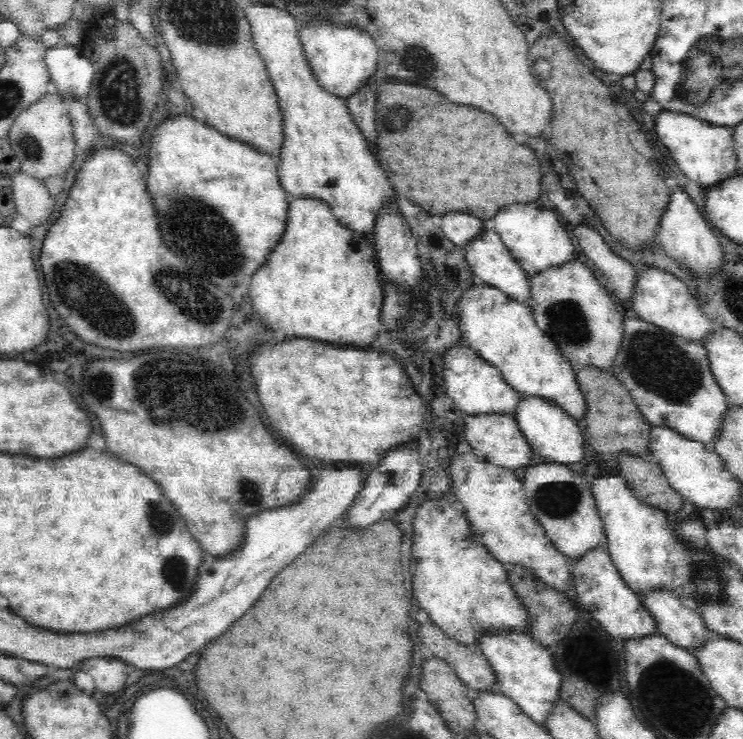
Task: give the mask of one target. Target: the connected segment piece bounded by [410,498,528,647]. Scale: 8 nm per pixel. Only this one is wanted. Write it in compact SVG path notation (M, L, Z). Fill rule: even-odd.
M451 498L444 504L428 500L418 506L413 520L412 554L410 572L414 584L414 600L446 635L454 637L465 646L476 646L477 638L488 629L514 627L528 632L527 614L512 592L507 581L507 566L498 562L483 546L469 538L469 526L463 511Z

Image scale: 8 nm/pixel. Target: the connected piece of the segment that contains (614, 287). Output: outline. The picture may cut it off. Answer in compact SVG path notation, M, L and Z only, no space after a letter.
M586 224L572 228L582 252L594 262L598 272L608 281L610 293L617 300L629 300L636 276L635 265L617 255L603 236Z

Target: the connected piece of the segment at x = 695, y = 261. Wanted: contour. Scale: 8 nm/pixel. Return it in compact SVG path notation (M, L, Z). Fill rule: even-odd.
M670 186L669 201L659 216L656 238L664 251L674 257L676 261L684 263L692 269L698 277L707 277L712 271L717 271L720 266L720 247L714 230L706 224L704 218L698 213L698 208L690 196L684 192L682 186Z

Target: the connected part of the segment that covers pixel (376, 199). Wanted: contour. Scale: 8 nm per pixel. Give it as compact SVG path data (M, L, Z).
M248 2L244 6L244 14L250 22L250 31L256 50L267 66L267 75L271 80L274 92L278 99L279 112L282 117L282 142L279 151L271 155L276 164L277 175L281 187L288 196L316 197L330 205L332 213L338 221L354 231L368 233L373 246L373 224L375 214L381 204L389 199L390 184L386 182L386 174L376 157L370 154L366 141L358 127L352 120L346 100L331 95L318 83L308 59L304 54L304 47L300 41L298 31L300 25L287 10L279 9L274 5Z

